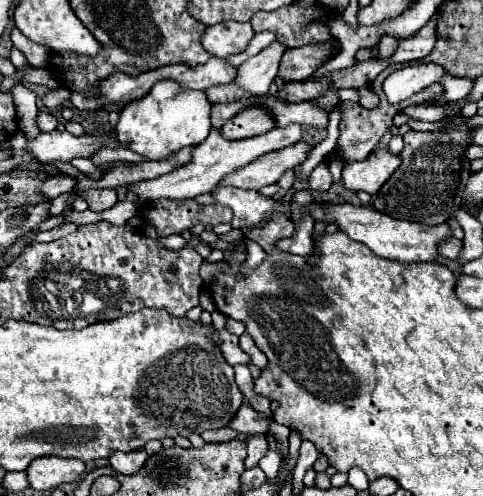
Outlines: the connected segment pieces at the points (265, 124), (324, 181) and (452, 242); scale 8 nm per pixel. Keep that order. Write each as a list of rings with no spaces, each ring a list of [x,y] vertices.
[[[243,110],[243,114],[231,118],[231,122],[221,128],[221,132],[225,140],[245,140],[257,134],[265,134],[271,128],[275,128],[275,122],[271,122],[263,110]]]
[[[323,162],[311,172],[309,176],[309,192],[327,192],[331,188],[331,174],[329,168],[323,166]]]
[[[451,236],[451,238],[447,238],[447,240],[443,240],[443,242],[439,244],[439,254],[441,254],[441,256],[445,256],[445,258],[455,260],[455,258],[459,256],[461,246],[463,246],[463,242],[461,242],[461,240],[457,240],[455,236]]]

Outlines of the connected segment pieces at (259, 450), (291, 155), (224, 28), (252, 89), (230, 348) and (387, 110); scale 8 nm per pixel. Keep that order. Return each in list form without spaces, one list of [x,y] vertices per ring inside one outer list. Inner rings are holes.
[[[251,434],[247,440],[247,468],[253,468],[257,466],[257,462],[265,456],[265,452],[269,450],[269,444],[267,444],[267,436],[265,434]]]
[[[297,142],[297,144],[287,146],[279,152],[265,154],[263,158],[257,158],[253,164],[247,164],[243,170],[237,170],[235,174],[229,174],[221,184],[261,190],[267,184],[279,182],[279,178],[287,170],[293,170],[295,166],[303,164],[313,148],[315,146],[309,144],[309,142]]]
[[[219,22],[205,28],[201,36],[201,44],[211,56],[225,58],[229,54],[243,52],[249,40],[253,38],[253,34],[255,32],[249,22],[247,24],[245,22]]]
[[[273,42],[271,46],[263,48],[257,56],[249,58],[247,62],[243,62],[239,66],[233,82],[239,88],[243,88],[245,92],[249,92],[251,96],[267,94],[269,86],[275,80],[277,66],[279,66],[279,60],[283,56],[283,50],[285,50],[285,46],[279,46],[279,42]]]
[[[217,330],[213,334],[213,338],[219,342],[221,340],[221,352],[225,356],[225,360],[231,364],[231,366],[237,366],[237,364],[249,364],[251,362],[251,356],[245,354],[239,346],[239,336],[235,334],[229,334],[227,330]]]
[[[391,64],[391,66],[387,66],[387,68],[373,80],[371,88],[373,88],[373,92],[379,96],[379,106],[377,106],[377,108],[355,112],[355,104],[351,104],[351,102],[341,102],[343,120],[341,120],[341,126],[339,126],[339,128],[341,128],[341,136],[339,136],[339,140],[337,140],[337,150],[339,150],[339,154],[343,154],[343,158],[347,158],[347,162],[355,162],[355,160],[367,158],[367,156],[371,154],[371,150],[375,148],[375,144],[379,144],[379,140],[383,138],[383,130],[387,130],[387,128],[393,124],[393,116],[399,114],[403,108],[407,108],[407,106],[411,106],[411,104],[421,104],[421,102],[425,102],[427,98],[431,98],[431,96],[437,98],[437,96],[441,94],[443,86],[441,86],[441,84],[433,84],[433,94],[423,96],[423,92],[421,92],[421,94],[415,94],[415,96],[411,96],[409,100],[401,102],[399,106],[389,104],[387,98],[385,98],[385,94],[383,94],[383,90],[381,90],[381,84],[383,84],[383,80],[385,80],[391,72],[395,72],[397,68],[401,68],[401,64]]]

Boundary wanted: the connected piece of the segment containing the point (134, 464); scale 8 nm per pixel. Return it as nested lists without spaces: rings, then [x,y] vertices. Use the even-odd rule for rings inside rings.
[[[143,448],[131,452],[115,452],[109,458],[113,470],[121,474],[135,474],[135,470],[139,470],[139,466],[143,466],[145,460],[147,460],[147,452]]]

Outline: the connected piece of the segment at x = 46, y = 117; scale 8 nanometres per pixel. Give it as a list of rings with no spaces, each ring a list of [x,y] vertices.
[[[39,112],[37,116],[37,128],[41,132],[51,132],[57,128],[57,118],[51,112]]]

